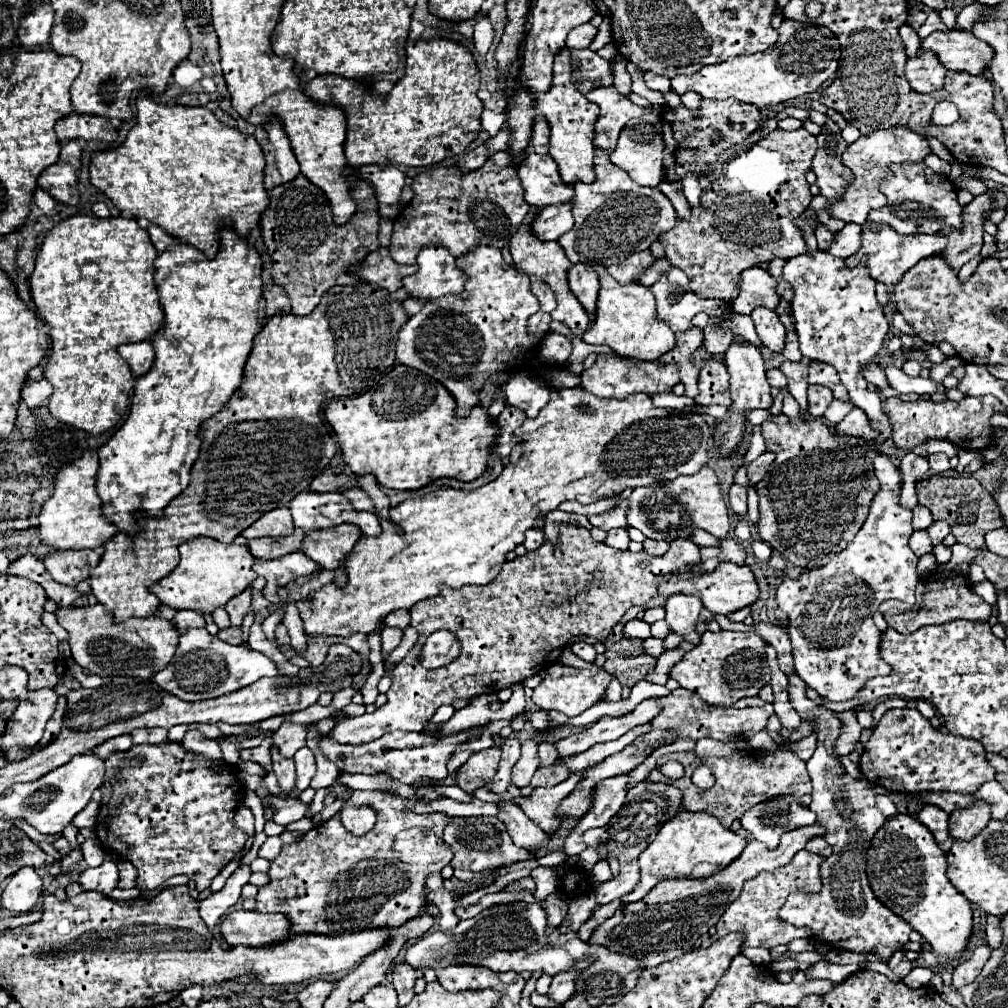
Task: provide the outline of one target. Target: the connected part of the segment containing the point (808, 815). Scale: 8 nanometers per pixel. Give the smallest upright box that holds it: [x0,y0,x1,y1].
[741,796,815,850]

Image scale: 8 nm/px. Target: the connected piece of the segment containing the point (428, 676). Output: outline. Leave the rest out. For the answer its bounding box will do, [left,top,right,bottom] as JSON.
[329,526,759,744]

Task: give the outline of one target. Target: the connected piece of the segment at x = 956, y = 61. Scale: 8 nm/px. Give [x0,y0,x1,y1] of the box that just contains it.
[921,28,995,76]

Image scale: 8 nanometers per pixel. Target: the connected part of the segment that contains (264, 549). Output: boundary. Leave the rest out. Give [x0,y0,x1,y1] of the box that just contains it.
[247,528,305,560]

